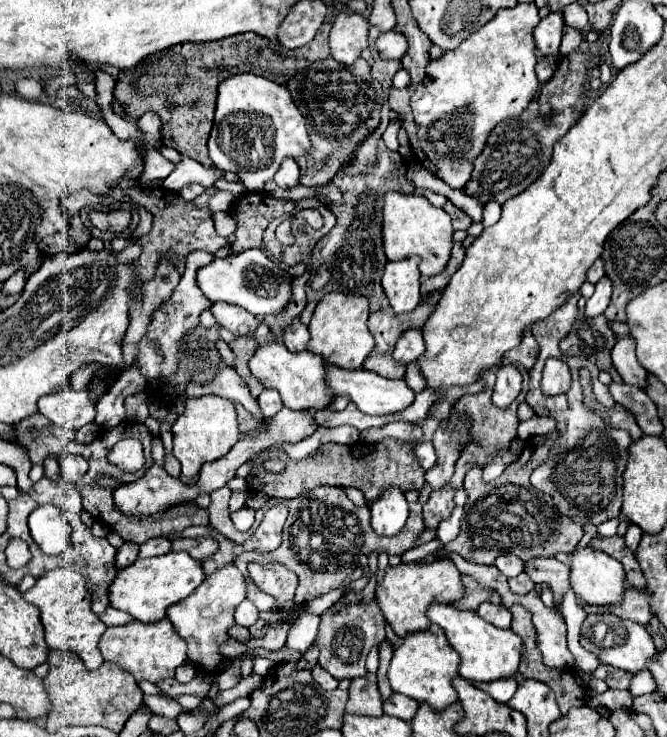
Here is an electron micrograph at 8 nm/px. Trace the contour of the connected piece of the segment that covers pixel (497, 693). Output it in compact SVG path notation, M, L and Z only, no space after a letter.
M498 679L498 681L490 681L490 683L474 683L474 685L482 691L486 691L498 703L508 703L518 687L518 681L516 679Z

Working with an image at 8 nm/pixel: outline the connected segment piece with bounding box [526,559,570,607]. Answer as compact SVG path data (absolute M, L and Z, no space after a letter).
M530 559L526 561L526 573L536 585L538 583L550 585L556 607L562 605L564 593L570 591L570 567L568 565L556 559Z

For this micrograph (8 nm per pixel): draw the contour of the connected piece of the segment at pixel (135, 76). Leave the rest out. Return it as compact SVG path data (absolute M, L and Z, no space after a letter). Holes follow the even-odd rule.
M240 33L222 41L174 45L170 49L150 55L136 69L122 71L120 79L116 81L114 97L122 103L126 113L134 119L142 117L146 111L158 113L162 119L162 143L168 147L174 147L176 151L202 163L204 167L212 167L206 143L208 143L208 135L210 135L212 119L216 111L218 85L224 79L246 71L256 75L266 75L276 83L286 83L290 79L290 73L294 71L288 67L278 71L274 67L276 63L278 67L282 67L282 61L294 59L294 57L286 57L278 51L272 51L268 43L270 43L268 39L256 33ZM172 99L178 103L176 111L168 109L168 101Z

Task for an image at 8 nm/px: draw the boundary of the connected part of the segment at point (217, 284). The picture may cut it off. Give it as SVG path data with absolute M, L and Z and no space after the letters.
M248 249L242 253L228 255L224 259L216 257L212 263L198 271L198 285L212 303L232 303L256 317L280 315L282 311L286 311L286 305L292 299L290 273L276 267L276 263L260 249Z

